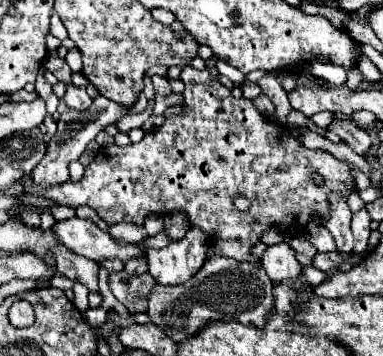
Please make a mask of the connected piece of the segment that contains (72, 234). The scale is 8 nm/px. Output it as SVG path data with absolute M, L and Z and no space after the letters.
M67 219L53 225L53 231L59 235L59 241L69 247L73 253L79 253L93 261L105 261L105 259L121 259L129 261L135 257L145 257L141 247L137 243L121 245L117 239L113 239L109 233L101 231L95 223L89 219Z

